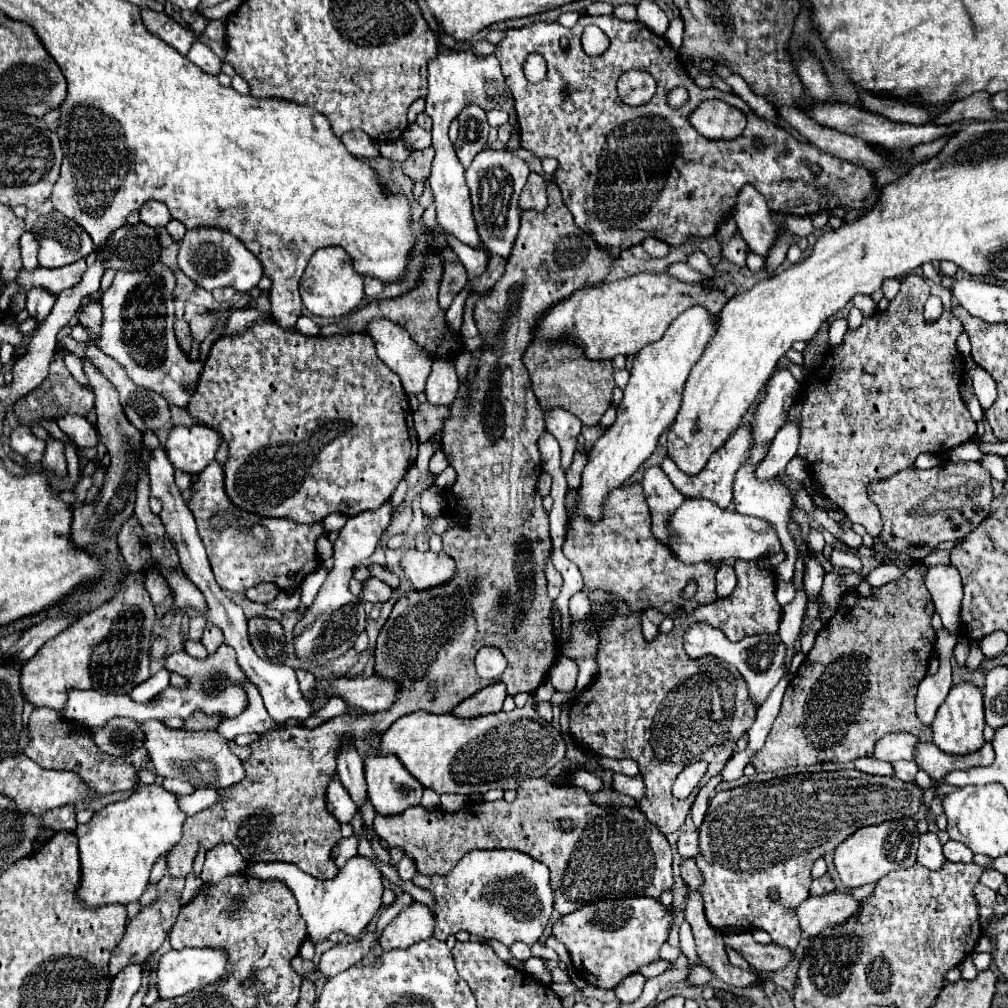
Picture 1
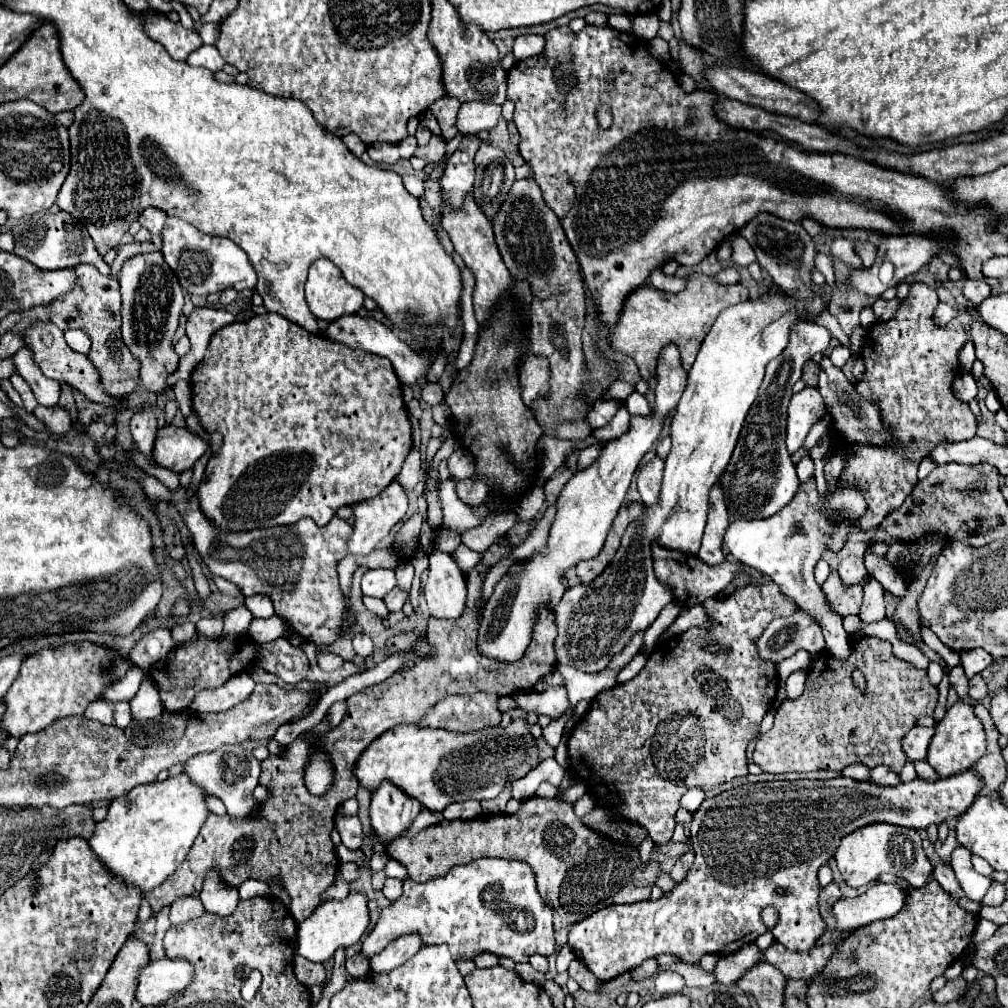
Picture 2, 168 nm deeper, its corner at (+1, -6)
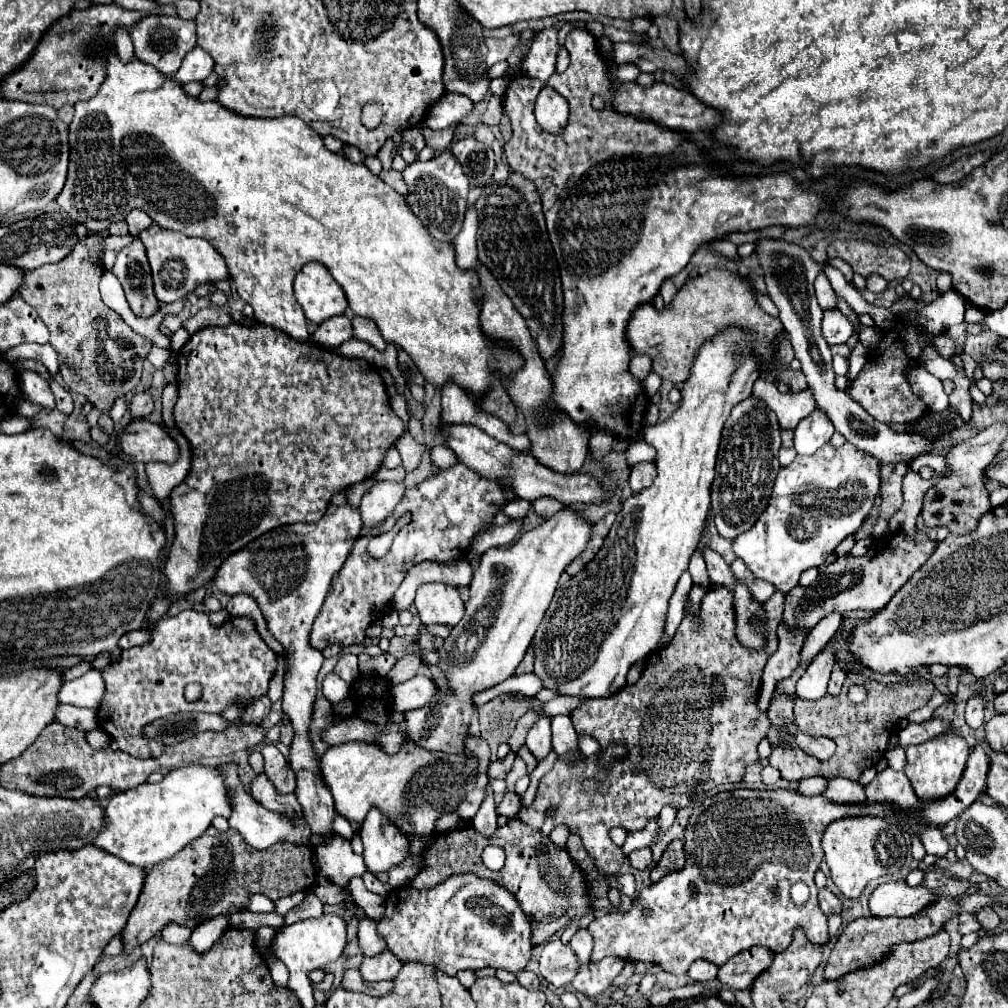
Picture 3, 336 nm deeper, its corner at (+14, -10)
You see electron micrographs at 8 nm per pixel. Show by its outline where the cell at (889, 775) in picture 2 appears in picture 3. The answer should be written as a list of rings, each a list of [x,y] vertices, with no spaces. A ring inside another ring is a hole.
[[[831,779],[823,795],[827,799],[833,799],[835,803],[863,803],[865,787],[859,781],[851,781],[851,779]]]

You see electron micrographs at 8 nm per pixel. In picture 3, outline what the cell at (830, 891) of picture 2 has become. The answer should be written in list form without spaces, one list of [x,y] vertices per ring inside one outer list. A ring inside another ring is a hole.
[[[827,887],[819,889],[819,907],[825,915],[833,915],[833,913],[839,913],[843,909],[841,901]]]

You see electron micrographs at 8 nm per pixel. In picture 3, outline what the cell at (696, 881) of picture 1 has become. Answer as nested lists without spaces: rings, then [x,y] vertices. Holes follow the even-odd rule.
[[[675,839],[673,843],[669,843],[669,847],[665,849],[665,853],[663,853],[661,861],[659,861],[659,863],[657,863],[657,867],[651,871],[651,881],[653,881],[653,883],[657,883],[657,881],[661,881],[667,873],[683,869],[683,863],[685,863],[683,841],[681,841],[681,839]]]

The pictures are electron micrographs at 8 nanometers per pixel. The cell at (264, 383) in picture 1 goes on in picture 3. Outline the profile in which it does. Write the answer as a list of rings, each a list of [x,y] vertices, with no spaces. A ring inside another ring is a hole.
[[[233,321],[227,327],[205,327],[199,333],[195,333],[177,353],[177,389],[179,389],[179,399],[175,405],[175,423],[191,445],[193,463],[185,481],[171,491],[171,511],[175,515],[175,541],[171,545],[171,551],[165,563],[167,593],[163,599],[153,603],[149,621],[157,621],[167,611],[169,597],[183,597],[207,585],[213,579],[219,563],[223,563],[225,557],[239,551],[255,537],[289,523],[317,523],[325,515],[331,497],[335,493],[355,487],[357,483],[363,483],[365,479],[371,479],[375,471],[383,465],[389,449],[405,433],[403,421],[391,411],[383,377],[375,365],[367,363],[365,359],[339,357],[335,353],[329,353],[323,347],[317,347],[315,343],[299,343],[291,339],[285,331],[269,327],[265,323],[253,323],[245,327]]]

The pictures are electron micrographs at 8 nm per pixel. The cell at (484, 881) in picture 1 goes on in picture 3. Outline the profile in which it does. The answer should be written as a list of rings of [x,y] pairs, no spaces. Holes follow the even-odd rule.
[[[475,873],[453,875],[431,889],[413,889],[411,885],[391,889],[385,897],[385,917],[375,923],[389,951],[401,961],[433,963],[445,975],[481,967],[501,967],[517,973],[525,969],[533,953],[531,921],[515,895]]]

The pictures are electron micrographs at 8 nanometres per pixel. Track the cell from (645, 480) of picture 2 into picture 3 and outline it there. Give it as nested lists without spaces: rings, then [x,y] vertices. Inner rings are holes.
[[[637,463],[637,465],[631,467],[629,487],[631,487],[633,493],[639,493],[641,489],[649,487],[655,477],[657,477],[657,467],[655,467],[655,463]]]

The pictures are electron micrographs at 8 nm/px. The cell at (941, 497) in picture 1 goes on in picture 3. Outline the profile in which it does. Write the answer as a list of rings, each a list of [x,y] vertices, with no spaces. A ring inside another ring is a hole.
[[[995,423],[995,425],[987,427],[985,431],[981,431],[979,435],[965,439],[963,443],[959,443],[945,455],[949,473],[947,475],[939,473],[939,481],[933,487],[929,487],[929,491],[923,497],[921,515],[923,515],[927,529],[947,527],[949,533],[953,533],[953,535],[965,535],[965,533],[977,529],[979,519],[991,509],[989,493],[985,491],[983,471],[991,463],[995,453],[1001,449],[999,445],[1005,441],[1005,437],[1007,437],[1007,425]]]

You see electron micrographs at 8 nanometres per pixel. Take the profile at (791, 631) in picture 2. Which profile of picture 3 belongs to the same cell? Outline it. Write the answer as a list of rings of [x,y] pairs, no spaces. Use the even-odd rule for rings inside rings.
[[[893,533],[885,535],[885,541],[883,539],[873,541],[873,545],[863,557],[851,557],[851,555],[839,557],[835,563],[829,563],[825,569],[821,569],[819,577],[815,579],[817,583],[809,587],[797,585],[793,591],[785,595],[785,613],[781,623],[793,627],[793,631],[809,633],[823,617],[831,613],[847,615],[853,609],[879,611],[929,559],[935,547],[937,543],[929,541],[925,533],[917,533],[915,539],[909,539],[901,533]]]

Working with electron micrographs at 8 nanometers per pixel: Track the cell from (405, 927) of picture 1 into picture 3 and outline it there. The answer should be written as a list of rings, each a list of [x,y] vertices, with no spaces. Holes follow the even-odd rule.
[[[381,951],[373,957],[363,957],[361,975],[365,981],[385,981],[393,979],[401,969],[401,961],[391,951]]]

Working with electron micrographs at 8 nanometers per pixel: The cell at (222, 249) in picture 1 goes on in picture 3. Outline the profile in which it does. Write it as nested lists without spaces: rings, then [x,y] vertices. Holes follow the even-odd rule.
[[[153,223],[147,227],[139,239],[143,241],[149,257],[149,265],[153,271],[153,283],[155,283],[155,295],[161,303],[173,303],[177,299],[187,297],[189,293],[195,291],[195,287],[209,283],[215,285],[219,281],[229,279],[227,263],[221,253],[217,253],[209,241],[201,237],[185,237],[181,233],[169,231]]]

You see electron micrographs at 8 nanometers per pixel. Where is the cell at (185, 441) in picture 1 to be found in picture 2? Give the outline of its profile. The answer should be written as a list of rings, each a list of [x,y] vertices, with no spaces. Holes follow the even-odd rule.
[[[164,425],[156,431],[154,461],[166,469],[182,473],[206,453],[208,445],[194,433],[182,427]]]

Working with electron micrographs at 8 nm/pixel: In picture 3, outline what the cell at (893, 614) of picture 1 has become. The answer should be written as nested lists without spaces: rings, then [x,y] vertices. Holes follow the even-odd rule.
[[[849,673],[847,681],[839,695],[827,693],[819,701],[807,701],[801,697],[795,697],[793,707],[793,721],[801,729],[801,733],[807,733],[811,737],[831,737],[837,743],[837,751],[829,761],[819,761],[811,755],[807,755],[803,749],[787,749],[787,747],[773,747],[767,763],[775,769],[779,769],[781,777],[787,781],[801,781],[813,775],[825,775],[829,779],[833,777],[847,777],[857,781],[863,775],[863,769],[871,769],[877,765],[877,761],[883,757],[883,751],[887,747],[889,735],[895,729],[897,721],[913,713],[915,709],[923,707],[931,693],[935,691],[931,681],[915,679],[909,683],[879,683],[871,681],[869,677],[861,673]],[[855,681],[863,683],[867,687],[867,699],[861,705],[853,705],[847,699],[847,689],[855,685]]]

